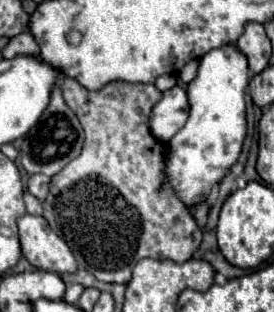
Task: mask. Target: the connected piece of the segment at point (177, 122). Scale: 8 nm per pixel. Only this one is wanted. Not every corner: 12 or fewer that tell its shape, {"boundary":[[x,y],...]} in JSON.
{"boundary":[[175,85],[153,107],[151,133],[169,141],[187,121],[189,99]]}

